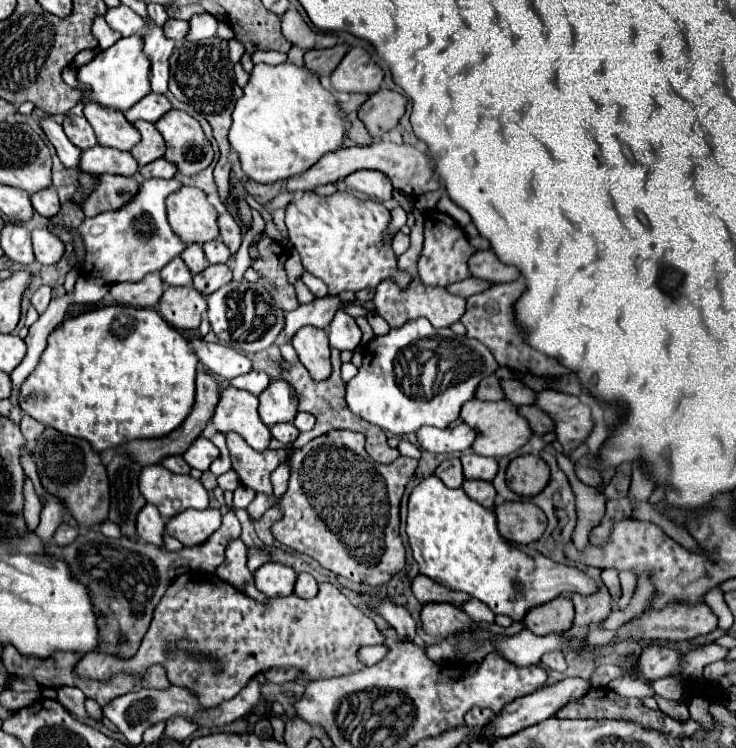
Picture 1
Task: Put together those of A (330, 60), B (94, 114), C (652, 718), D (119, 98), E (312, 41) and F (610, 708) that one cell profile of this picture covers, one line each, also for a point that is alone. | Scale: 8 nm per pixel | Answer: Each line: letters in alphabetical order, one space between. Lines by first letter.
A
B
C F
D
E

